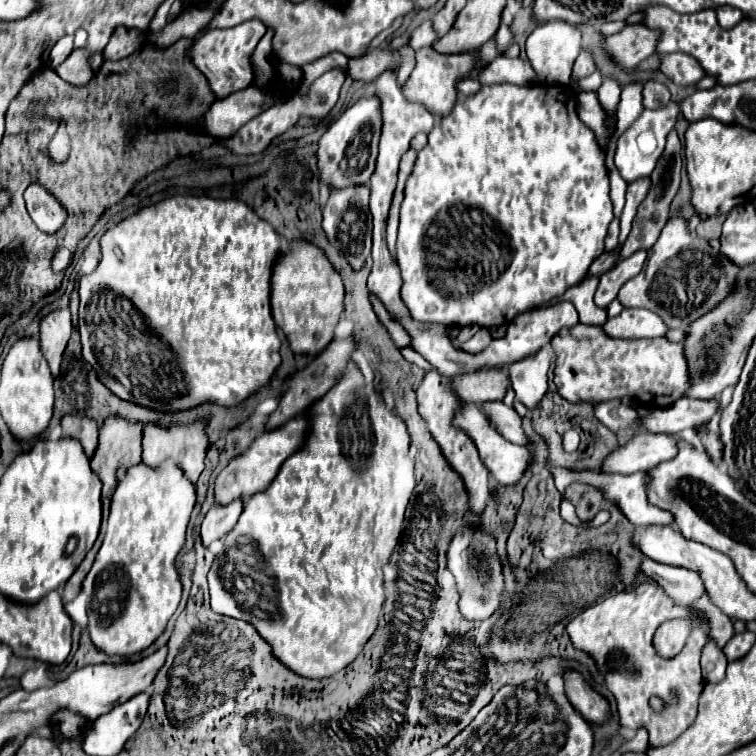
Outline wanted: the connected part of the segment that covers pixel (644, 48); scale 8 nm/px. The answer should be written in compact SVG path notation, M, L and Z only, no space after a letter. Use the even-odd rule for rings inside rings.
M641 24L625 26L621 32L605 38L603 48L607 56L621 66L623 70L633 70L641 60L649 58L655 52L655 40L659 32L651 32Z

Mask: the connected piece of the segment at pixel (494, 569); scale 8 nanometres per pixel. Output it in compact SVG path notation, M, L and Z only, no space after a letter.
M461 528L459 534L451 540L447 560L461 592L461 614L467 620L489 618L499 608L499 598L503 594L503 566L495 552L495 538L491 534L475 534L471 528Z

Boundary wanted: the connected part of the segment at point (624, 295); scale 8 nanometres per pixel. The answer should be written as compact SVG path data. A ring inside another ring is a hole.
M675 216L665 224L659 240L649 250L643 272L625 284L617 298L625 308L647 308L659 314L669 328L687 328L691 320L709 312L729 296L731 288L735 288L737 270L739 268L715 252L707 240L689 234L687 222Z

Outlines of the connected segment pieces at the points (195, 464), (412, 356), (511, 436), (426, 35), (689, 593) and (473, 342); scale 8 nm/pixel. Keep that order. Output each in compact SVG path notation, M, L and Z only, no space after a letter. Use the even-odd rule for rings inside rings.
M147 424L147 428L143 428L141 446L143 446L143 452L141 452L143 464L147 464L151 468L157 468L165 460L173 460L193 484L197 484L199 474L203 472L203 460L205 460L207 448L209 448L207 446L207 434L205 434L205 428L201 424L183 426L183 428L171 428L171 430L159 428L155 424Z
M403 348L401 350L401 354L411 362L411 364L415 364L415 366L419 366L419 368L423 368L425 372L429 372L429 370L433 370L433 366L419 354L419 352L415 352L413 348Z
M483 402L479 408L483 410L485 416L491 416L491 420L495 420L495 428L505 440L519 444L519 446L529 444L521 428L521 416L515 410L511 410L503 402Z
M431 20L423 22L419 28L413 30L413 38L411 38L411 48L423 48L427 44L435 42L435 32L431 32Z
M643 560L639 570L649 576L651 580L655 580L673 600L677 602L695 602L699 600L705 592L703 588L703 580L699 580L699 576L695 576L695 572L687 572L685 568L675 568L675 566L667 566L667 564L659 564L653 560Z
M481 330L481 332L477 332L471 340L467 340L467 342L463 342L459 348L463 350L463 352L471 352L471 354L477 354L477 352L481 352L483 348L487 348L487 344L491 342L491 336L489 336L489 332L487 330Z

